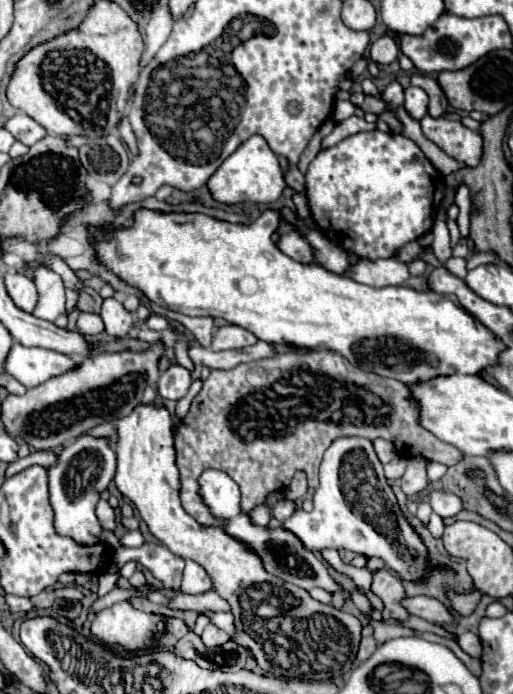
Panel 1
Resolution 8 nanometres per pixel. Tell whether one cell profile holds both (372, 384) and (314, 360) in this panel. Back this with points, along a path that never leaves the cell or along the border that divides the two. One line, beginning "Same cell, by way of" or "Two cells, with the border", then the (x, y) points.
Same cell, by way of (346, 377), (314, 364)

